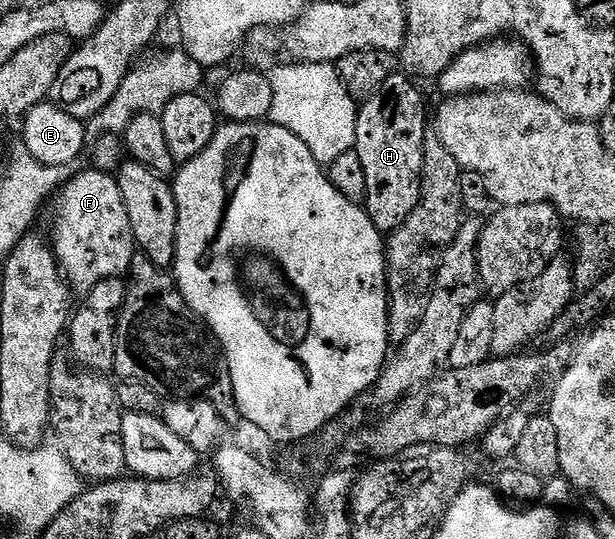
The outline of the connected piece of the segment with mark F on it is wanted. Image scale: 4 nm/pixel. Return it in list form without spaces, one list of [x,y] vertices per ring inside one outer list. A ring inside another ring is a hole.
[[[89,167],[86,173],[74,172],[60,186],[56,201],[57,226],[53,229],[51,248],[72,292],[84,295],[90,293],[95,283],[103,283],[103,279],[125,277],[133,268],[135,242],[116,176],[96,167]]]

